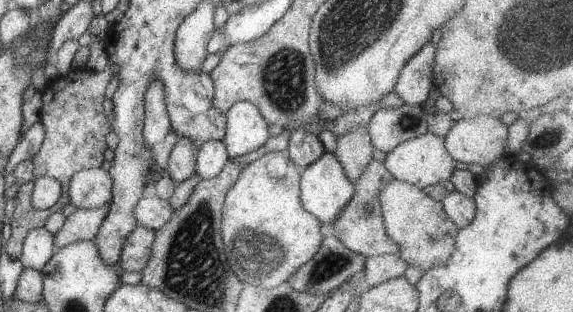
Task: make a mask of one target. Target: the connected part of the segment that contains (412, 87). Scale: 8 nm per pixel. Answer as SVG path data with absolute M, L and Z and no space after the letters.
M427 42L399 70L391 92L396 93L403 100L403 104L419 106L434 93L431 81L434 46L433 42Z

